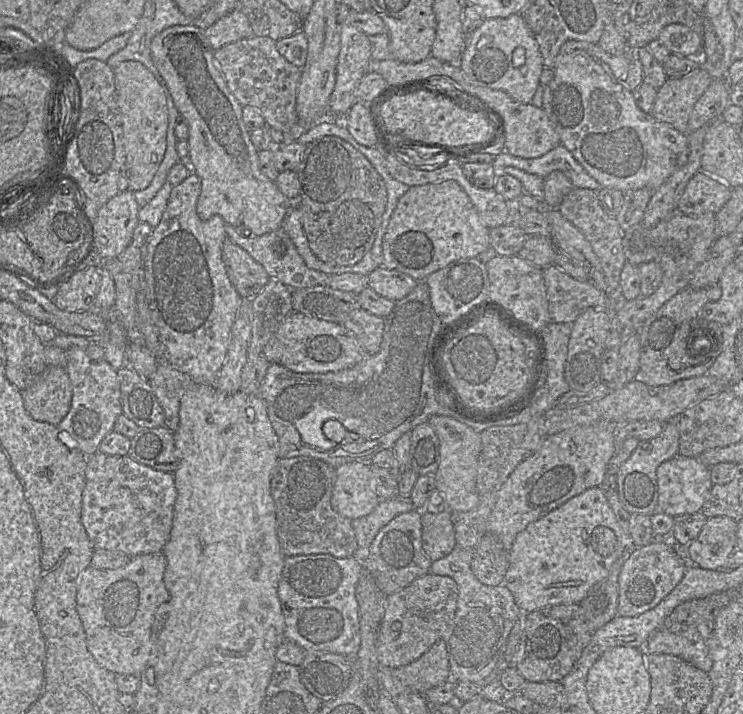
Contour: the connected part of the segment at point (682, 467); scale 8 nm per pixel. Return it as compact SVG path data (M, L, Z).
M677 454L658 466L656 477L658 485L657 512L672 517L701 511L713 486L710 467L700 462L697 457L686 457Z

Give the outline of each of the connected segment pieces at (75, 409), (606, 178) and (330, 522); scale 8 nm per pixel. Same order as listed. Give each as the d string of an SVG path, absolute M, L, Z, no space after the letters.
M72 347L65 353L66 370L72 385L72 401L68 414L57 425L61 432L59 440L89 457L98 451L101 441L114 430L116 419L123 413L117 370L105 359L92 361L86 350L80 347Z
M570 40L556 57L553 79L544 86L542 109L545 111L562 144L601 188L623 193L647 188L655 191L688 157L688 135L643 112L636 104L633 92L625 84L625 74L634 57L632 52L622 56L606 53L598 44Z
M305 456L281 458L271 478L271 495L275 505L277 536L285 557L296 555L332 555L352 557L356 536L351 520L337 513L331 504L336 468Z

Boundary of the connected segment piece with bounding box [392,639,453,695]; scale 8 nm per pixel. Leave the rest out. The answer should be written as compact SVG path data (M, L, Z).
M437 640L414 662L393 668L392 674L404 686L422 695L445 682L453 681L445 642Z

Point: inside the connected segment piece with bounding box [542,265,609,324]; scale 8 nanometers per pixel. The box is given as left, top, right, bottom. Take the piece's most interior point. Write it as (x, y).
(567, 297)

